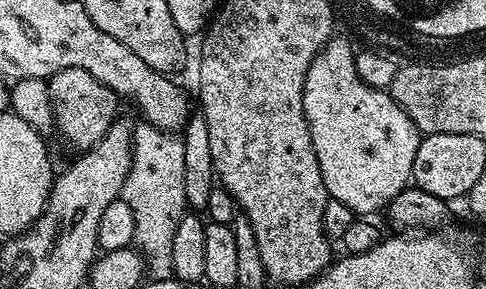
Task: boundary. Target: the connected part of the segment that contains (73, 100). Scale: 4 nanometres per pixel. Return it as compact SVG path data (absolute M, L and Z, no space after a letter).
M66 68L47 79L47 84L55 133L60 133L76 152L89 150L94 144L98 144L98 140L106 136L112 123L117 121L118 99L115 92L106 88L106 84L94 80L90 72L82 68Z

